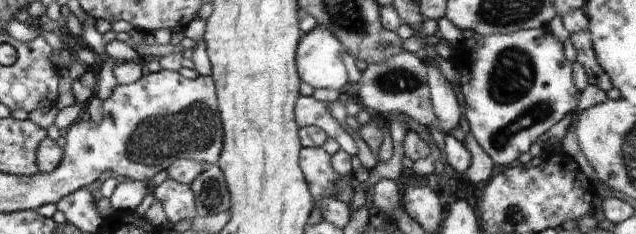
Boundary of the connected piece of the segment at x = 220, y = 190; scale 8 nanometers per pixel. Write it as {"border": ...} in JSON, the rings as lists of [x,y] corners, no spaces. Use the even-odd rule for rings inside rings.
{"border":[[[217,164],[207,170],[203,170],[190,187],[197,197],[195,208],[199,216],[213,216],[225,212],[230,208],[230,194],[221,172],[221,168]]]}

